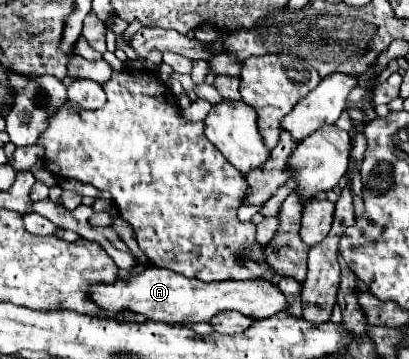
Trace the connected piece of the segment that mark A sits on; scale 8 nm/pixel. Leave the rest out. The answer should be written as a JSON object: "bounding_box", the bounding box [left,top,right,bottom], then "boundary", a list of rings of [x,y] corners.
{"bounding_box":[91,266,287,322],"boundary":[[[147,266],[145,272],[133,276],[131,280],[117,280],[117,284],[99,284],[91,288],[91,298],[113,318],[119,310],[129,308],[137,314],[143,314],[151,320],[161,322],[209,322],[219,312],[235,310],[253,320],[265,320],[267,316],[275,316],[285,310],[287,298],[279,292],[279,286],[269,280],[225,280],[225,282],[201,282],[195,278],[179,276],[167,268]]]}

